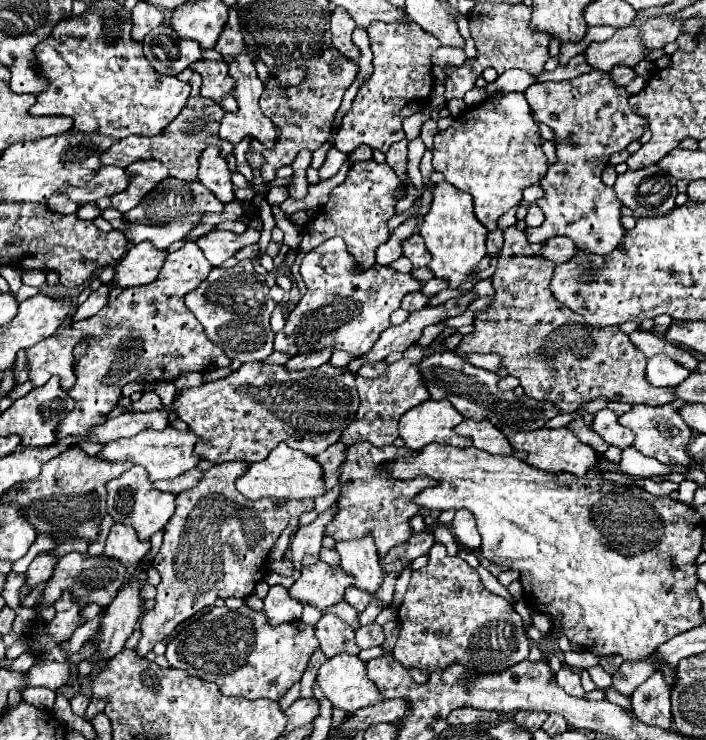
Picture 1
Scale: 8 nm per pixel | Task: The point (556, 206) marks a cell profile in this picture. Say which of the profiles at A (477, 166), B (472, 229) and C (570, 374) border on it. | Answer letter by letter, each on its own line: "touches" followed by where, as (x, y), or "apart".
A: touches (527, 102)
B: apart
C: touches (530, 240)

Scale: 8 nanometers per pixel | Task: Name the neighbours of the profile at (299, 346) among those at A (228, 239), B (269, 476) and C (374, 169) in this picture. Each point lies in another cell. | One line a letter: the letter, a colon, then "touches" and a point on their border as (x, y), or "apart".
A: apart
B: apart
C: touches (319, 245)

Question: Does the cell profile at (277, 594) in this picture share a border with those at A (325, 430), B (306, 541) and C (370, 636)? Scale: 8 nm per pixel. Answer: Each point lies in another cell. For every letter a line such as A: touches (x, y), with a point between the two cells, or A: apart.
A: apart
B: apart
C: apart

